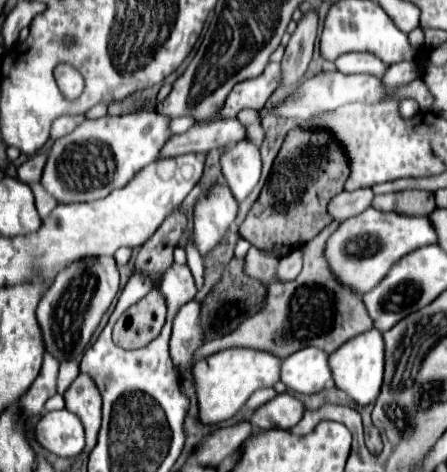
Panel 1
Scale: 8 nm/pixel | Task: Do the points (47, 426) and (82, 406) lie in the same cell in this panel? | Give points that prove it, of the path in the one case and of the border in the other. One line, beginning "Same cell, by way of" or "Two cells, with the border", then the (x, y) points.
Two cells, with the border (65, 408), (68, 409), (68, 411), (71, 411), (73, 414), (76, 414), (80, 418), (80, 421), (82, 422), (82, 425), (85, 429), (86, 450)

